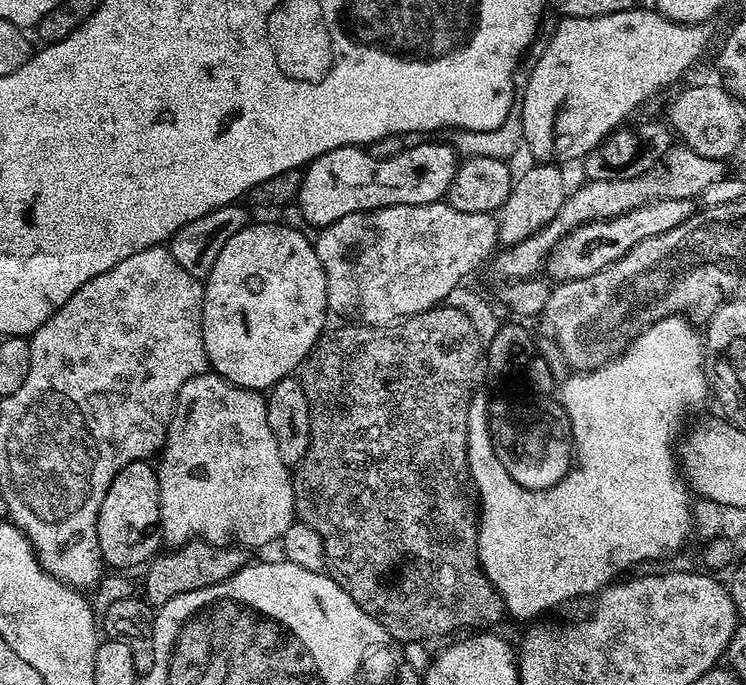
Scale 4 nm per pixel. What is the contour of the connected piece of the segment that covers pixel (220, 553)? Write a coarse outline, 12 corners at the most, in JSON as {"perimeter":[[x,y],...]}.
{"perimeter":[[190,540],[147,565],[153,606],[214,586],[250,563],[244,546]]}

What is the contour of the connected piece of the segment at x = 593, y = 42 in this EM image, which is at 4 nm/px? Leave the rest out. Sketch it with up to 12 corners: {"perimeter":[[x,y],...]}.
{"perimeter":[[637,6],[561,19],[522,84],[536,162],[583,161],[712,40]]}

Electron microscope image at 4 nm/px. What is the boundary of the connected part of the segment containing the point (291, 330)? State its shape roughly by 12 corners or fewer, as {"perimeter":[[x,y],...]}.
{"perimeter":[[249,222],[204,284],[211,371],[271,390],[330,316],[315,243]]}

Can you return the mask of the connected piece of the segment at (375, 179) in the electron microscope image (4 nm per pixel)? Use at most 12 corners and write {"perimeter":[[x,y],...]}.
{"perimeter":[[416,144],[385,160],[335,148],[303,169],[298,205],[327,226],[447,197],[458,154]]}

